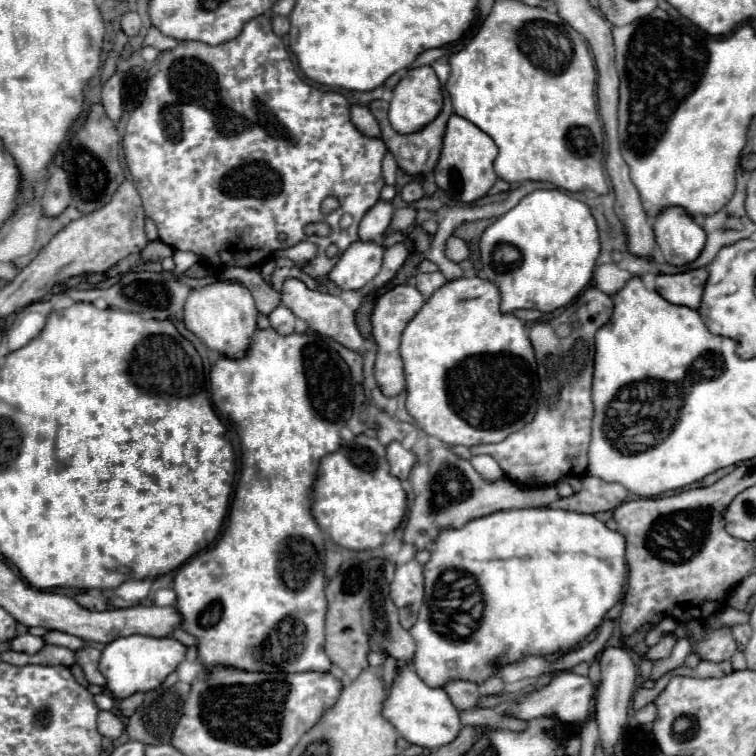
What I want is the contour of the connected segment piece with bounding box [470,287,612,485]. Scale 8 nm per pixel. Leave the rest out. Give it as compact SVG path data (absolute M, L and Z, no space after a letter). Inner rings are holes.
M588 287L562 315L550 321L538 321L530 329L530 341L536 351L540 401L532 423L500 443L476 445L472 455L492 455L504 475L516 483L538 475L546 485L556 483L562 475L584 475L588 467L592 405L592 373L594 373L594 333L610 319L612 299L596 287ZM552 323L566 323L570 335L558 337Z

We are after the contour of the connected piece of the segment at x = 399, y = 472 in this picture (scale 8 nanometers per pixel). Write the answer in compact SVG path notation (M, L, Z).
M390 443L388 447L388 453L386 453L386 459L390 463L390 473L398 479L408 479L414 463L416 463L416 455L408 449L404 449L400 443Z

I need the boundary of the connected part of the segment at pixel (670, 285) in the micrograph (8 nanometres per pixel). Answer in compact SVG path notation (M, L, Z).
M704 267L674 273L674 275L656 275L656 291L674 305L686 305L698 309L708 271Z

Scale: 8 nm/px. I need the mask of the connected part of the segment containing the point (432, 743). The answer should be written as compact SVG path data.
M398 665L394 681L386 687L386 699L382 703L382 715L396 727L396 731L414 745L438 749L456 739L460 731L458 709L440 687L426 685L410 665Z

